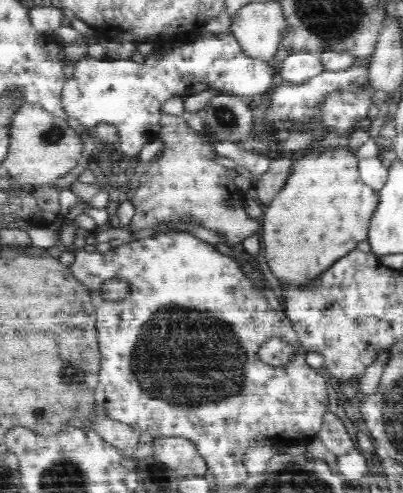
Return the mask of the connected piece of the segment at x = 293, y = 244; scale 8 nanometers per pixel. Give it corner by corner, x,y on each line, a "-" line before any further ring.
310,147
306,152
293,157
291,177
287,177
285,185
267,206
264,216
260,219
265,261
282,284
310,285
311,281
325,273
337,259
341,259
343,255
353,251
361,241
368,239
370,221
380,195
371,186
363,183
358,167
355,153
351,153
347,148
320,151
316,147

